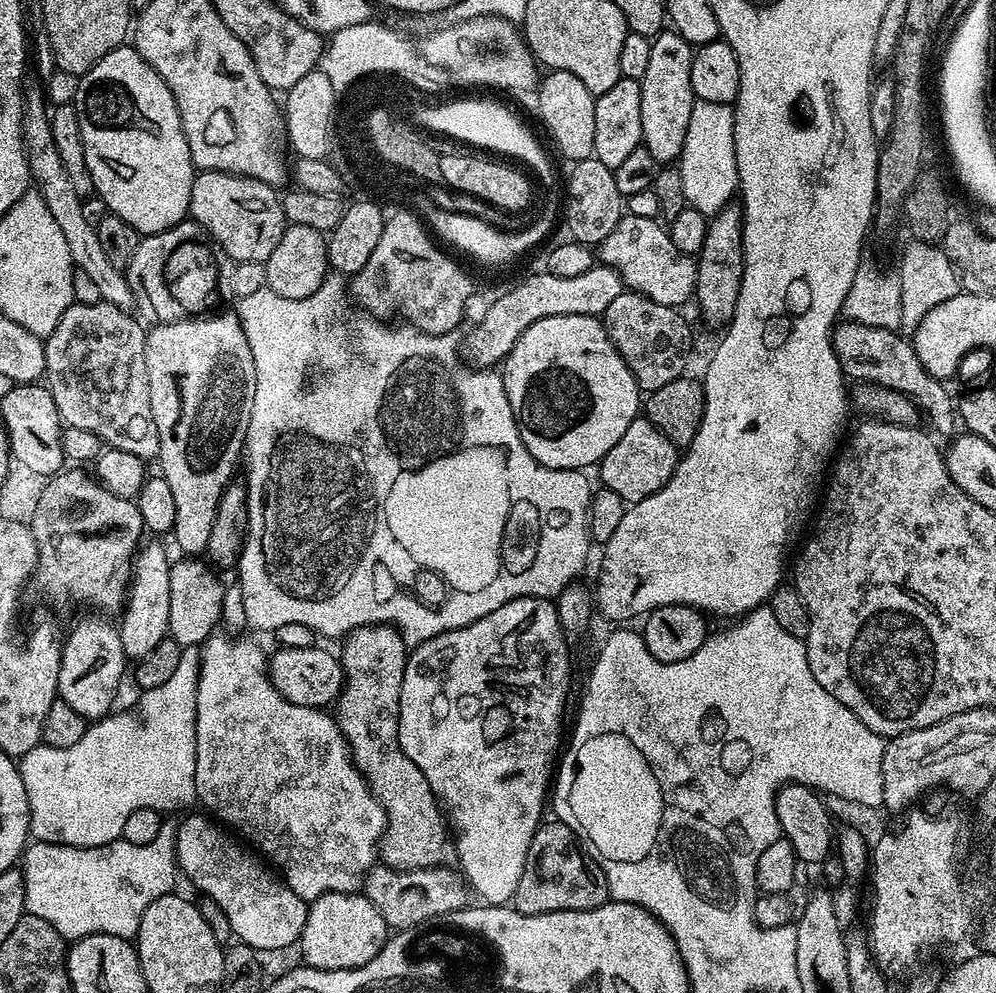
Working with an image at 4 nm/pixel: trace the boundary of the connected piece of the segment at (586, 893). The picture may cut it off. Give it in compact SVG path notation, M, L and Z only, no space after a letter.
M553 819L552 824L548 822L541 823L537 828L534 838L530 842L530 850L526 850L526 866L522 866L522 878L518 878L518 890L514 890L510 901L511 907L516 908L522 914L546 914L547 912L581 912L582 910L594 910L598 906L609 903L608 883L606 882L606 874L601 870L599 864L591 855L584 856L581 841L570 830L570 826L566 826L562 821Z

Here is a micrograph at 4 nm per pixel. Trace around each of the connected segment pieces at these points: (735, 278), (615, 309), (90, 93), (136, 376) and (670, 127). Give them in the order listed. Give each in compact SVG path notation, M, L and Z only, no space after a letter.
M729 202L707 221L704 245L698 253L694 300L695 303L700 303L700 312L710 327L723 329L731 322L738 302L743 273L744 210L739 203Z
M626 290L606 306L604 315L604 329L608 331L608 337L618 354L626 362L626 366L634 374L636 385L645 393L658 390L666 386L666 382L674 382L679 376L685 375L688 364L688 351L692 348L692 332L688 329L686 321L680 317L681 313L670 306L662 306L662 302L654 302L649 296L640 292Z
M121 46L110 50L110 54L102 57L89 72L79 77L75 84L76 97L74 97L74 103L76 105L76 113L78 114L78 130L82 130L82 146L86 154L86 166L90 170L90 178L92 179L95 195L102 197L105 209L111 215L122 218L122 222L130 222L130 226L134 226L134 230L141 234L161 232L180 223L181 220L189 215L188 207L190 206L190 194L192 193L194 165L190 158L190 146L186 142L186 134L182 130L178 106L174 102L174 94L170 94L166 82L162 82L160 75L136 53L135 47Z
M73 304L68 307L66 314L58 318L58 326L44 340L44 376L46 387L54 398L54 406L58 406L58 414L61 421L67 426L78 426L78 430L90 430L107 447L126 450L126 454L138 454L138 458L145 462L155 461L160 454L160 443L158 442L158 426L154 423L154 410L150 410L150 378L146 378L146 354L144 353L145 329L140 329L138 321L132 317L131 311L119 308L113 304Z
M665 30L652 40L650 46L650 63L646 65L646 74L640 81L642 90L642 147L650 150L650 158L654 158L657 165L664 166L679 161L682 146L686 142L686 126L690 126L690 114L696 105L696 97L690 86L690 66L694 55L693 45L686 42L674 30Z

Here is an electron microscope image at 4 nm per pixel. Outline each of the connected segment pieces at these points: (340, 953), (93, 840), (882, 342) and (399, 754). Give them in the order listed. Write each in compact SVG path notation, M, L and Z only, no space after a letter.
M327 892L308 904L306 926L298 941L303 963L323 972L366 966L390 938L390 927L382 914L360 892Z
M181 654L174 675L162 686L141 691L140 705L136 712L109 714L103 720L89 723L82 739L74 746L52 748L41 742L37 748L19 757L18 767L22 774L22 786L26 786L26 798L30 810L30 832L36 840L47 844L69 844L75 848L93 848L109 844L122 837L122 826L134 810L152 808L161 814L175 808L195 805L196 783L196 678L198 660L195 655Z
M853 320L847 322L840 322L835 325L833 334L832 334L832 345L834 346L834 350L836 351L836 357L840 359L840 365L842 366L842 370L844 371L845 377L851 378L852 376L854 381L859 382L860 384L877 384L878 386L886 386L890 390L898 390L903 396L910 397L913 402L919 406L926 413L926 420L929 420L930 423L933 424L934 427L937 428L938 431L941 432L942 435L951 437L953 433L957 431L958 428L958 412L954 407L954 400L952 404L952 396L947 392L945 385L941 383L941 381L936 380L928 371L926 370L926 366L922 366L922 362L918 362L918 354L914 354L914 350L912 349L911 339L905 338L904 340L900 337L901 333L899 331L890 329L890 328L879 328L878 326L866 326L865 324L859 324L858 322L854 322Z
M367 624L348 633L347 636L343 637L342 644L344 644L344 649L339 650L338 657L341 666L344 668L345 685L340 692L339 699L334 704L334 709L336 709L336 712L334 711L334 719L340 726L340 732L344 736L344 741L348 743L352 761L356 764L357 770L364 775L364 779L368 782L368 789L372 792L372 795L378 798L378 802L383 806L384 813L388 819L388 825L384 827L384 836L380 839L378 845L379 859L389 868L395 868L398 871L413 871L416 868L447 868L455 865L457 863L456 842L449 825L446 823L445 813L442 811L436 795L430 790L430 782L426 782L422 770L418 770L418 766L414 766L414 762L410 762L410 758L406 758L406 754L400 748L398 718L400 717L400 699L402 698L402 674L404 673L409 653L409 649L400 636L400 631L397 628L393 628L391 624Z

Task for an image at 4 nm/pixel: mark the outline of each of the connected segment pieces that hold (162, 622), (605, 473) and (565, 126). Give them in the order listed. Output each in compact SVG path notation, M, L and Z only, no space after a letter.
M146 544L135 553L132 579L126 593L126 603L122 608L124 621L119 621L118 624L122 638L122 650L128 658L132 656L139 658L150 654L150 650L154 650L154 646L158 646L158 642L162 642L169 635L170 559L168 560L162 545Z
M638 418L626 426L626 434L610 446L610 450L600 459L598 471L600 471L599 483L603 487L614 490L618 498L622 498L629 505L642 502L642 498L650 498L666 482L672 479L676 462L678 459L678 449L675 444L662 434L647 418Z
M552 70L547 73L548 77L539 81L534 93L536 108L540 111L540 120L544 123L546 131L552 135L556 148L568 159L568 162L589 159L594 153L594 106L596 97L586 86L582 86L582 78L574 78L574 74L566 74L566 70Z

